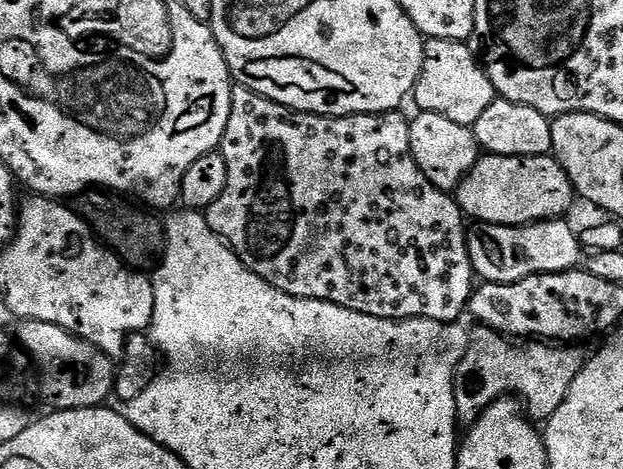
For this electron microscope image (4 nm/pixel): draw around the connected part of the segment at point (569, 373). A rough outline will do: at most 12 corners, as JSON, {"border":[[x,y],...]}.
{"border":[[484,328],[452,381],[457,423],[515,396],[547,424],[586,354]]}

